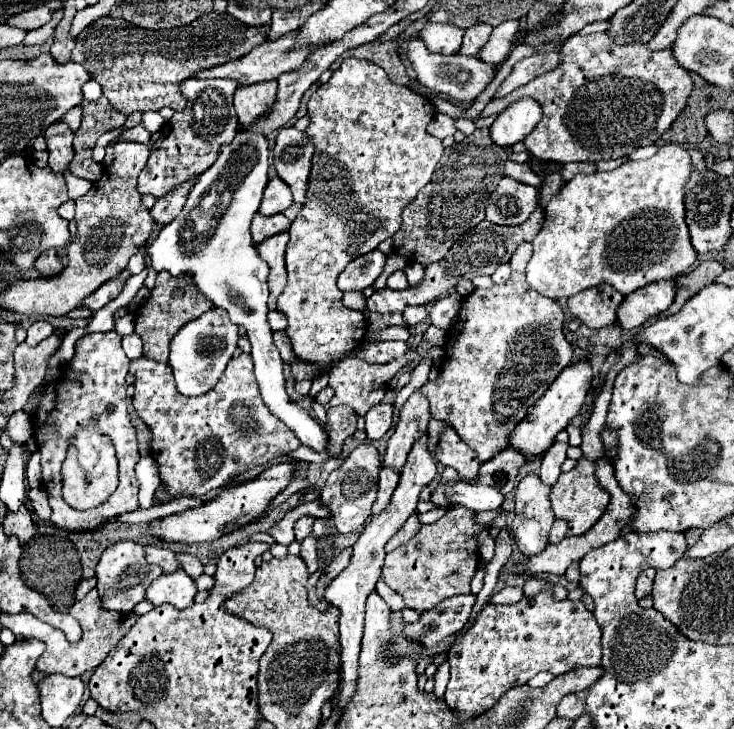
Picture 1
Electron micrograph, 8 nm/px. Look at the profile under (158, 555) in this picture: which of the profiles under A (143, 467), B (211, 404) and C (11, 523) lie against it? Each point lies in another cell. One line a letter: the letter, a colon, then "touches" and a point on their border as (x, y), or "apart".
A: apart
B: apart
C: apart

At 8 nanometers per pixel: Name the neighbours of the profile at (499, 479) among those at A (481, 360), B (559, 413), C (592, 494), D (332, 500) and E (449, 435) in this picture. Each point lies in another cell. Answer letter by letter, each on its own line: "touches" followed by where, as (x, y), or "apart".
A: touches (494, 455)
B: touches (517, 451)
C: apart
D: apart
E: touches (477, 472)

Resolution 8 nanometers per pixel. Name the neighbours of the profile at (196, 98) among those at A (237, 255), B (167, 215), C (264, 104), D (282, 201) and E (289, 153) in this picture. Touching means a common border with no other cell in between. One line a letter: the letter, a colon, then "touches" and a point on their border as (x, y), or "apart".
A: touches (217, 154)
B: touches (175, 187)
C: touches (233, 107)
D: apart
E: apart

